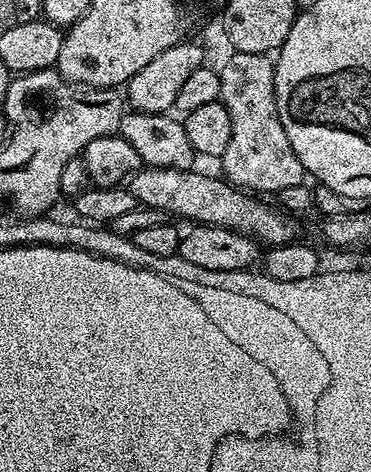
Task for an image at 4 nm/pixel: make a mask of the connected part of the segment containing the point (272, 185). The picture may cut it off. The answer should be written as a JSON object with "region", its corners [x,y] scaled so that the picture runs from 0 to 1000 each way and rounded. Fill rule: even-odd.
{"region":[[[625,110],[604,138],[590,138],[596,220],[609,225],[609,242],[620,242],[620,309],[609,309],[598,333],[601,371],[633,396],[671,403],[685,411],[722,407],[741,411],[749,403],[771,403],[779,394],[822,388],[825,367],[803,326],[792,326],[792,309],[782,309],[782,292],[771,292],[771,275],[760,267],[760,250],[749,250],[749,225],[739,208],[736,121],[722,114],[663,114]]]}

